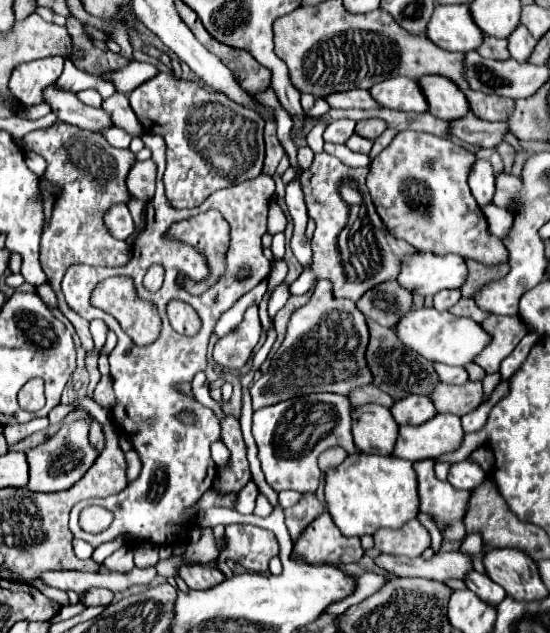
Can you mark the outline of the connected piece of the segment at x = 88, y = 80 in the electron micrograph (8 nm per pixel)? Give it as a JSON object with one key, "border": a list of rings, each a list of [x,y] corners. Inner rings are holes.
{"border":[[[70,60],[64,62],[64,72],[60,74],[60,78],[54,84],[60,90],[68,90],[68,92],[80,92],[84,88],[96,88],[102,98],[108,98],[114,94],[114,86],[110,86],[110,82],[102,82],[100,76],[92,76],[86,72],[80,72]]]}

